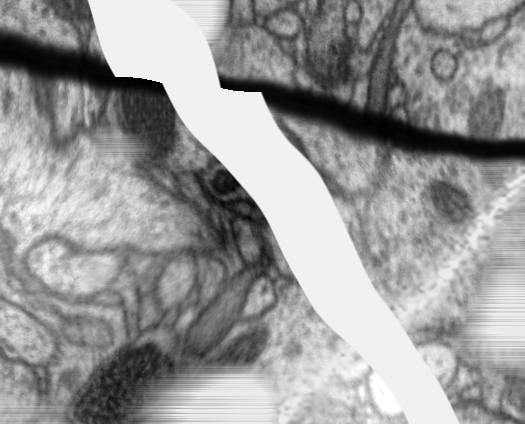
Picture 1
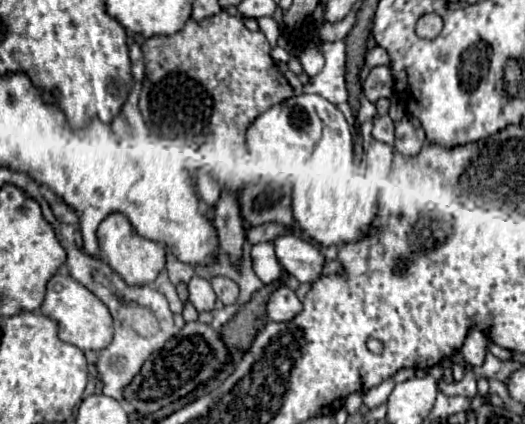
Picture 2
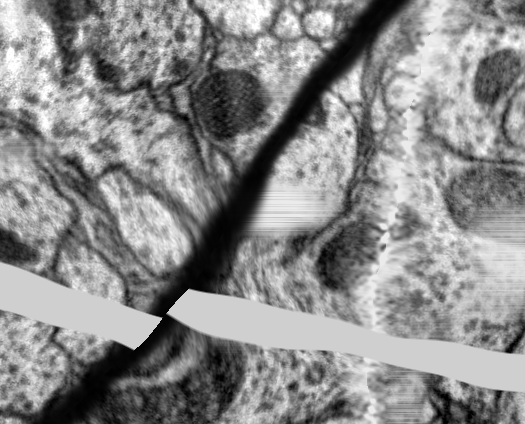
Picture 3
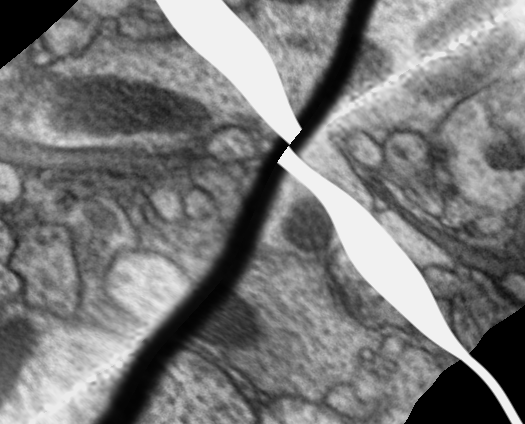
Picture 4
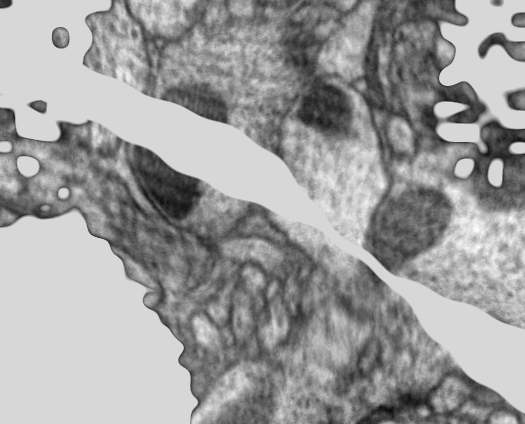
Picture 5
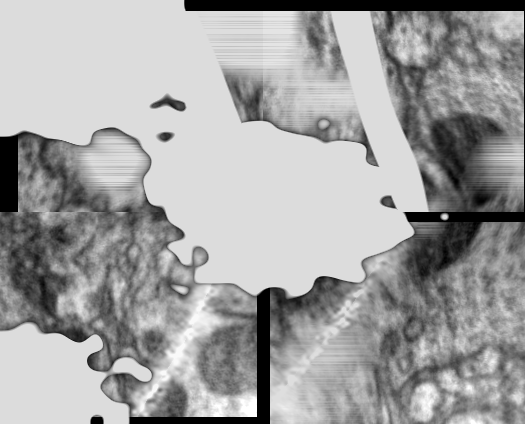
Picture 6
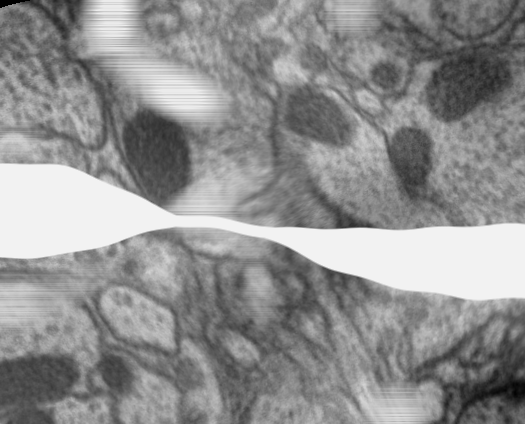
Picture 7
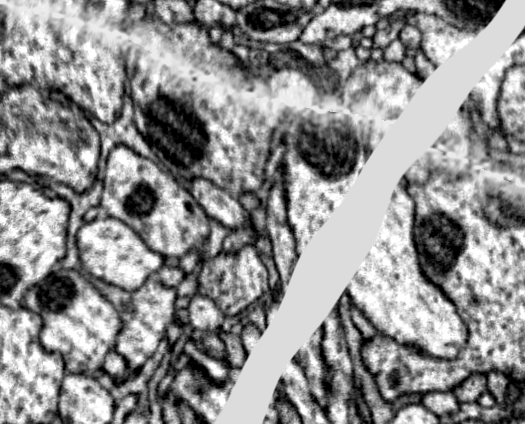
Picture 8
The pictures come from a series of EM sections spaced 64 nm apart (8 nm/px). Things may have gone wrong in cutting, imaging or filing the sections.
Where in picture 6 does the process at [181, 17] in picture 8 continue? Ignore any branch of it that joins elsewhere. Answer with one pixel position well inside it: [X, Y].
[467, 56]

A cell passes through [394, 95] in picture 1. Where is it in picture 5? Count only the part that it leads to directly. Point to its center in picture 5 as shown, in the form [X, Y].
[420, 34]

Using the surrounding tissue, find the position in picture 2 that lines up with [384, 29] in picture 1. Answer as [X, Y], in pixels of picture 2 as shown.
[362, 0]

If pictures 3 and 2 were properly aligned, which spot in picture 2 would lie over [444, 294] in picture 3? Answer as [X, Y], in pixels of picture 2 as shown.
[484, 288]

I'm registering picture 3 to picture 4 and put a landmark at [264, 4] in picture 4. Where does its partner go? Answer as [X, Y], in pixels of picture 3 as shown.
[302, 418]

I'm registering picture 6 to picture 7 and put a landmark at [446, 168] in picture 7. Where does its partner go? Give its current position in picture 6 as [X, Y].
[469, 270]

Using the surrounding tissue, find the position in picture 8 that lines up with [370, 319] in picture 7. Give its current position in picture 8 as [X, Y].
[365, 342]

